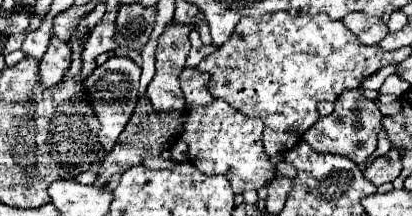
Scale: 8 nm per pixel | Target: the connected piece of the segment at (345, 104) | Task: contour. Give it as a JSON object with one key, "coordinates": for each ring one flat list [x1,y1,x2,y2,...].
{"coordinates":[[351,89,349,93,343,93,335,101,335,111,329,117,321,117,311,129,307,129,303,139,319,153,345,155,357,165,363,165,377,147,379,131,381,131,381,111,377,109,375,101,365,99,359,89]]}

